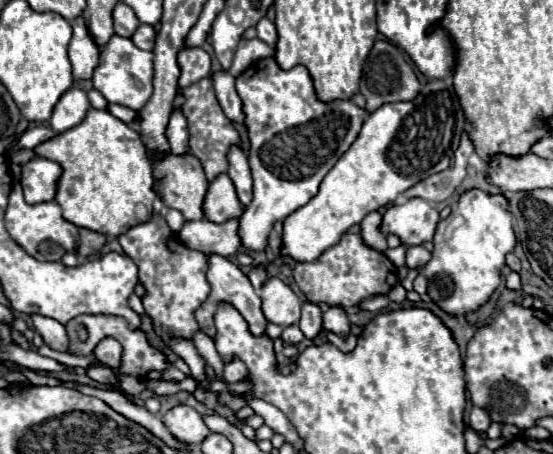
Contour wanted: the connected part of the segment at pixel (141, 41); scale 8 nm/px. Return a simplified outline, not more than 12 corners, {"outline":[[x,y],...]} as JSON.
{"outline":[[140,24],[132,40],[142,50],[154,48],[154,26]]}

